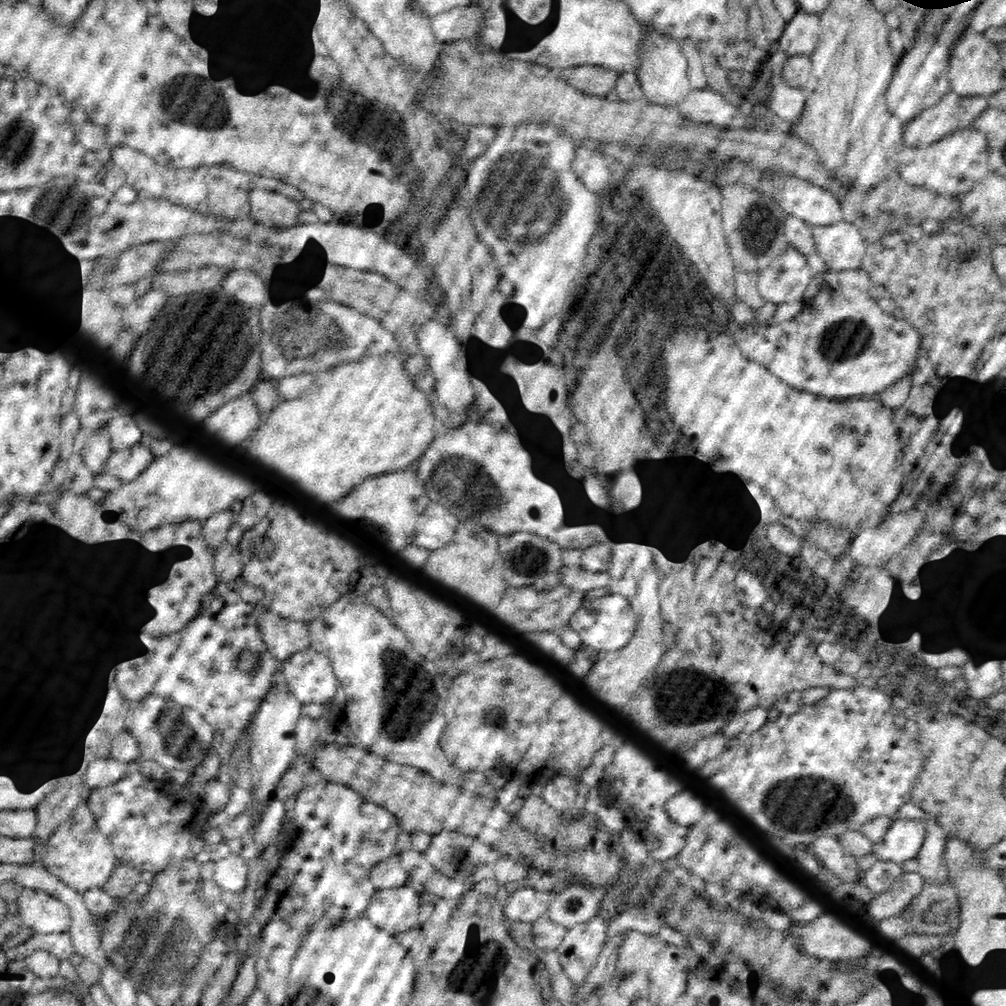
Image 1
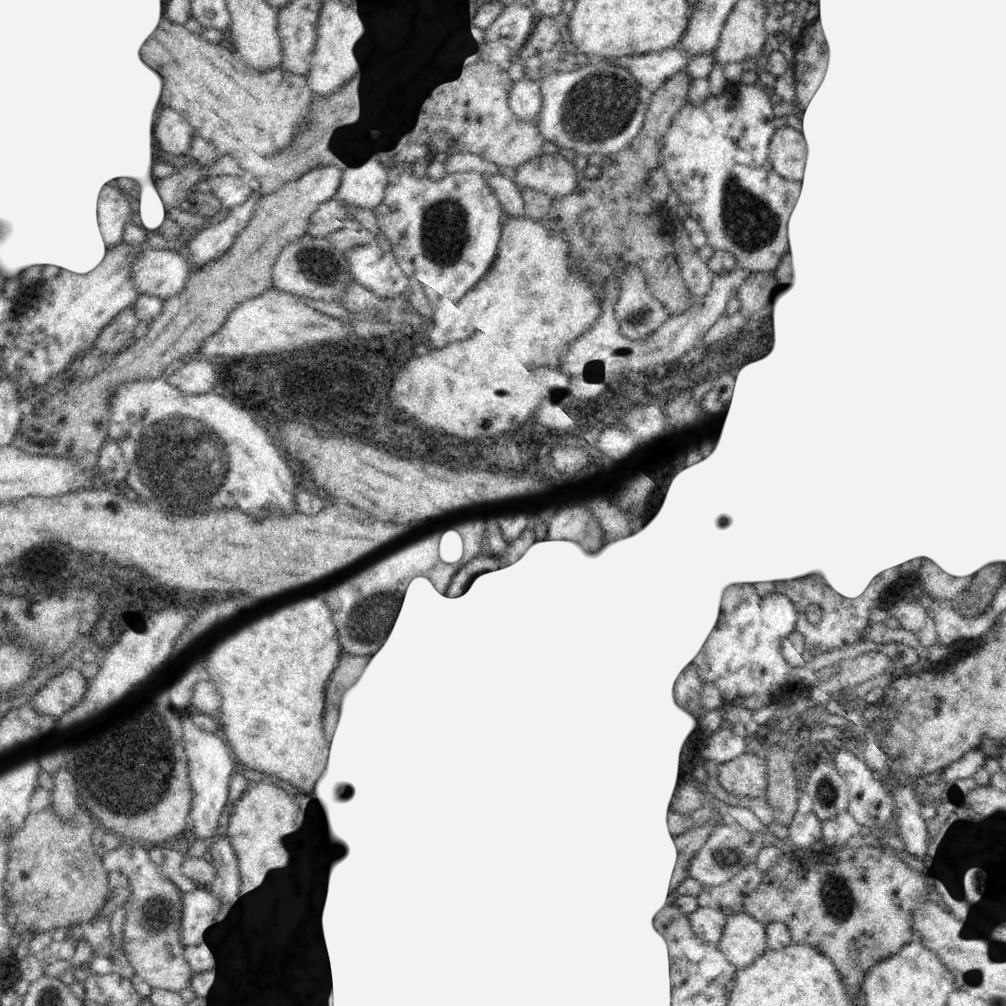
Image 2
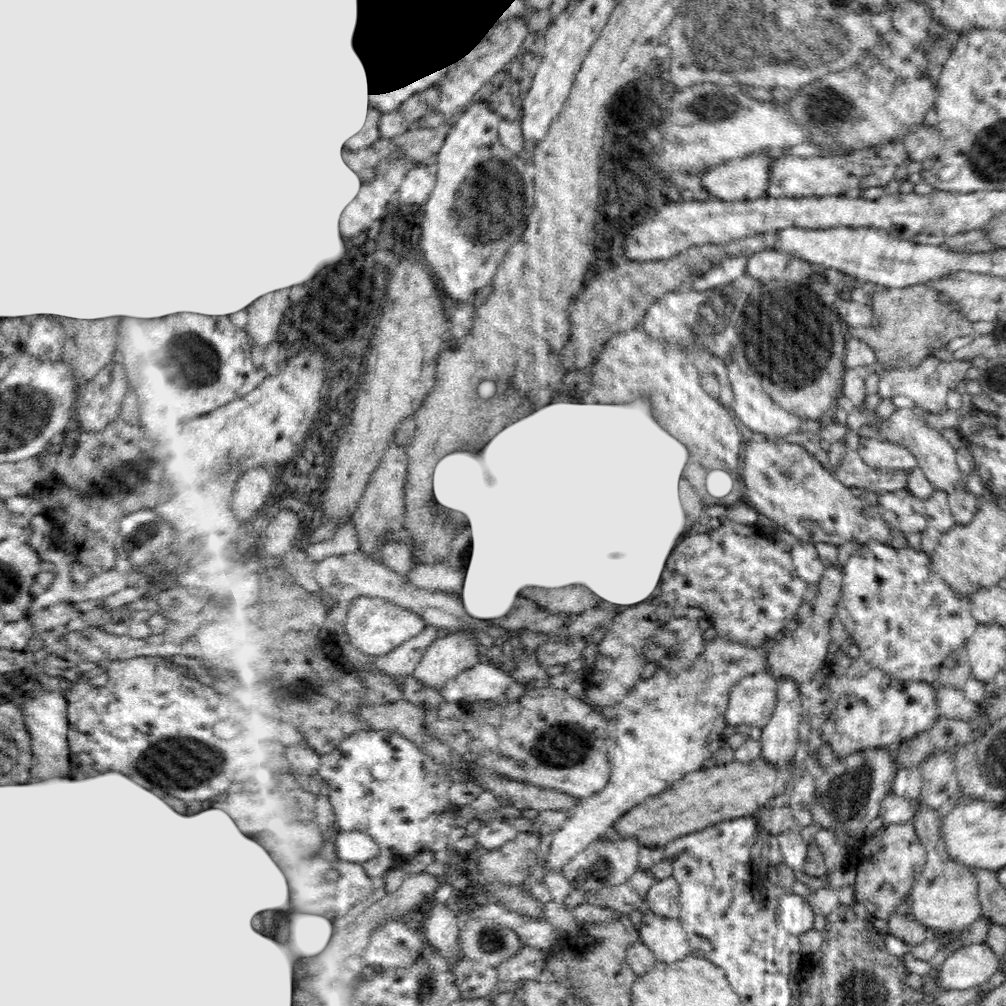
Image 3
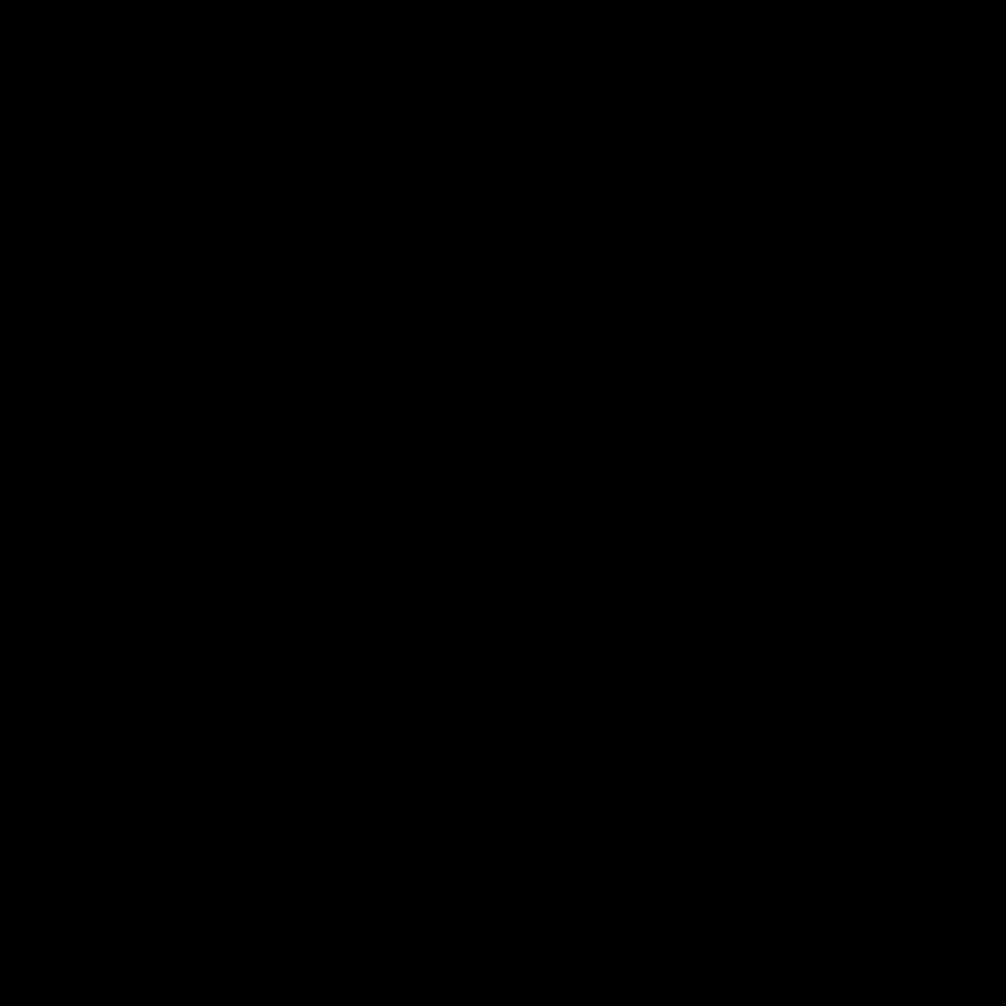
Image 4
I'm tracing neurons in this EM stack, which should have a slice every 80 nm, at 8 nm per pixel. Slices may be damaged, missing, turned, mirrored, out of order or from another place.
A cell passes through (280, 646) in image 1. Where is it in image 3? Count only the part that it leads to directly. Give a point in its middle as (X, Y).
(801, 656)

